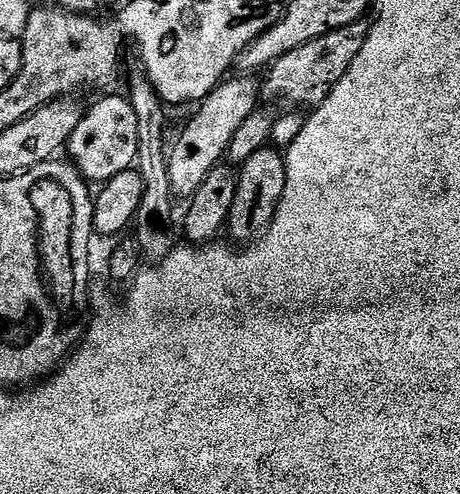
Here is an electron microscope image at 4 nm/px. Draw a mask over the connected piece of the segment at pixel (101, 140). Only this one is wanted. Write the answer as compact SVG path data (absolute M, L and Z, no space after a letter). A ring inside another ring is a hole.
M129 97L102 98L83 113L68 143L69 157L83 178L105 184L120 172L131 169L138 156L138 121Z

